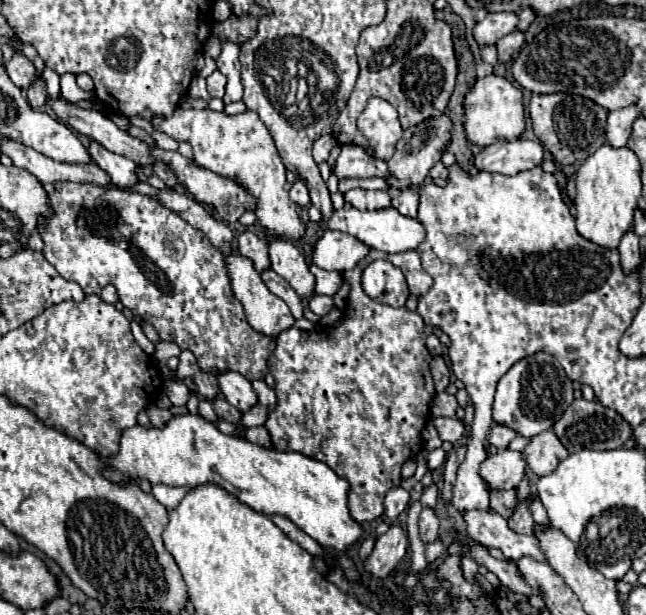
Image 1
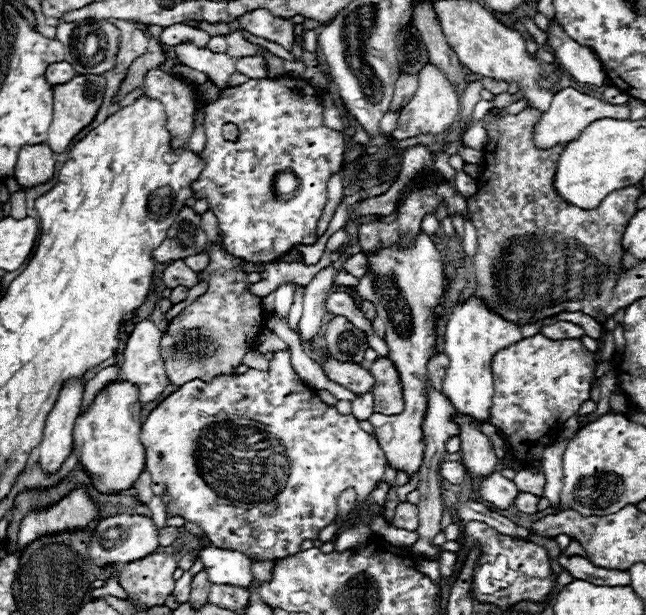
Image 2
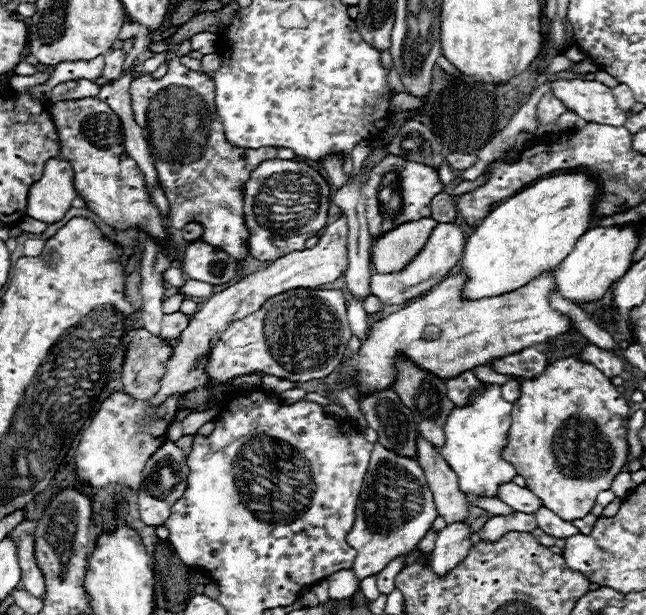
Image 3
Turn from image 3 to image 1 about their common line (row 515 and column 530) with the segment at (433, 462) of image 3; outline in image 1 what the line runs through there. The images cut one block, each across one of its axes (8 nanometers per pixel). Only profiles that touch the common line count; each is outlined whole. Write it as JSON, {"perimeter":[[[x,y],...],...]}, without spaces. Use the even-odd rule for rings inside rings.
{"perimeter":[[[552,430],[530,438],[528,446],[522,450],[524,462],[538,476],[552,472],[558,466],[558,460],[564,460],[566,456],[568,456],[568,450],[560,444],[560,440]]]}

